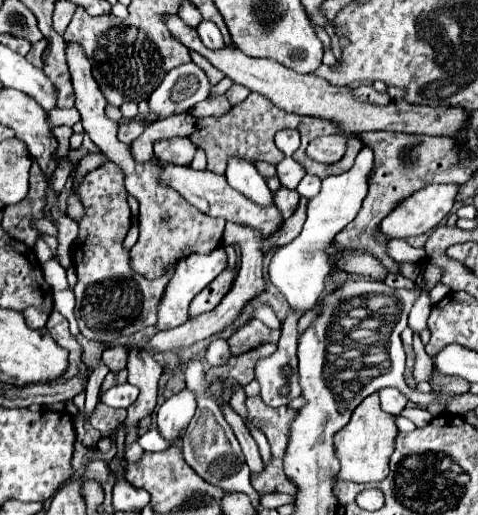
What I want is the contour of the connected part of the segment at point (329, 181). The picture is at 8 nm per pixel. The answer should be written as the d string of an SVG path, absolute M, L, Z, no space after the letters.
M362 147L356 157L356 163L350 171L322 179L322 189L316 197L312 197L307 204L307 218L301 233L288 245L276 247L272 251L272 259L268 265L268 279L278 291L286 297L288 305L296 313L310 311L326 287L326 275L330 273L330 255L328 247L332 245L334 237L358 215L362 199L368 191L368 173L374 163L372 147Z

